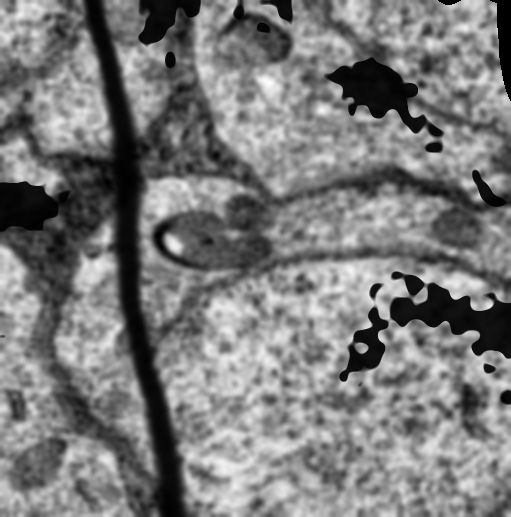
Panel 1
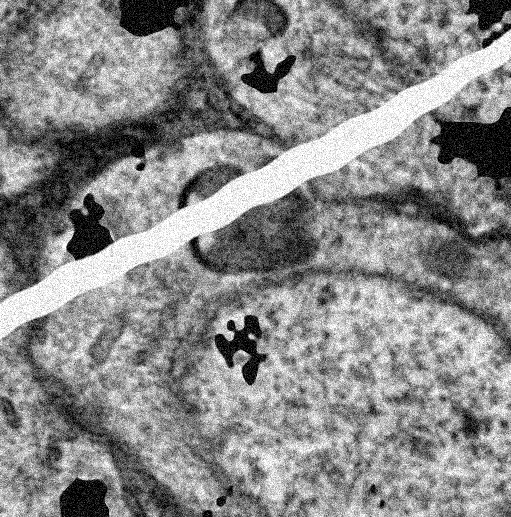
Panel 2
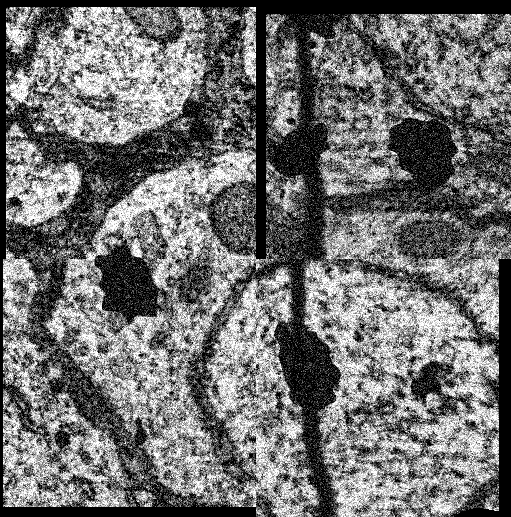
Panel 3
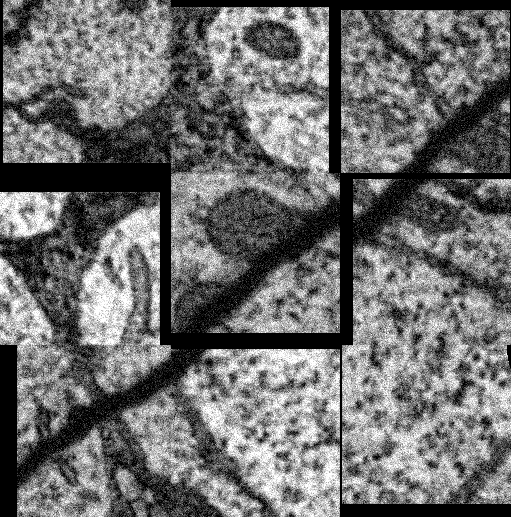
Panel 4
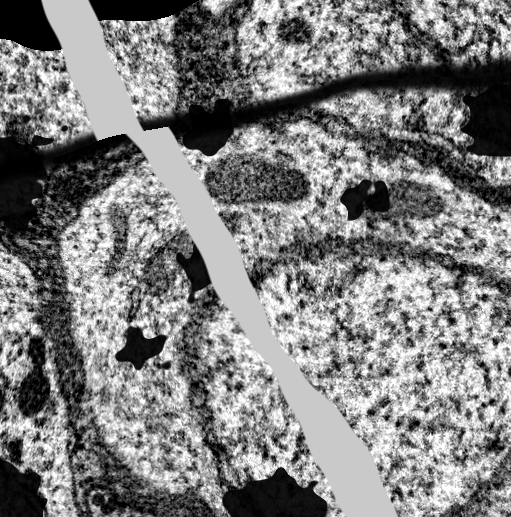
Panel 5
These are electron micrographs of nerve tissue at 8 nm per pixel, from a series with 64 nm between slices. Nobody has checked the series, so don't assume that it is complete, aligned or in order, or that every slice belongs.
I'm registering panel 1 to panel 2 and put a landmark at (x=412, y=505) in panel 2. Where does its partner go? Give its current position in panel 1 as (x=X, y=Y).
(x=404, y=488)

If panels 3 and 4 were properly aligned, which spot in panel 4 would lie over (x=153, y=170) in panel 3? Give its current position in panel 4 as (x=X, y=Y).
(x=132, y=199)

